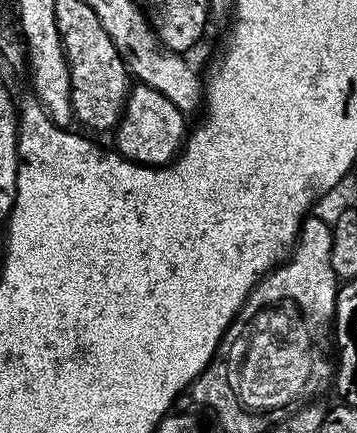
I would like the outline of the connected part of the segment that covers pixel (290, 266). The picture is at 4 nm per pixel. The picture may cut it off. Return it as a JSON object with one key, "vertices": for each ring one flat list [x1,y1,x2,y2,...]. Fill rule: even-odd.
{"vertices":[[307,218,302,222,302,230,296,241,296,247,291,251,288,259,279,264,273,272,266,273,254,285,254,291,242,304,242,308,258,308,266,302,272,302,282,296,295,296,299,302,320,302,320,286,322,286,322,302,327,305,334,305,338,300,338,289,340,281,334,275,332,262,330,261,330,251,332,250,331,225,322,220]]}

